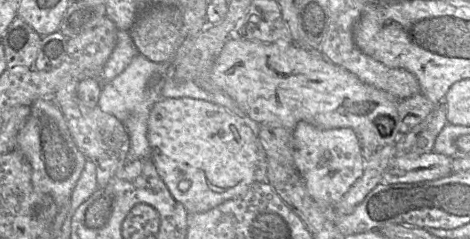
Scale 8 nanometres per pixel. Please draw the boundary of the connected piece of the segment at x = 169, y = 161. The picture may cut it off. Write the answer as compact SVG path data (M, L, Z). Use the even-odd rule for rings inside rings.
M191 97L160 98L150 111L148 141L151 160L169 192L188 213L202 213L244 194L255 181L265 180L265 154L256 127L246 124L225 107Z

